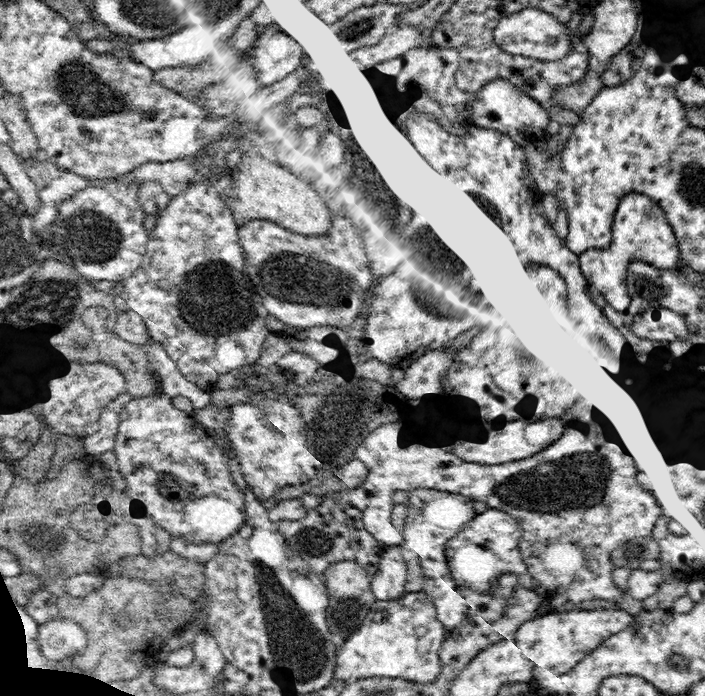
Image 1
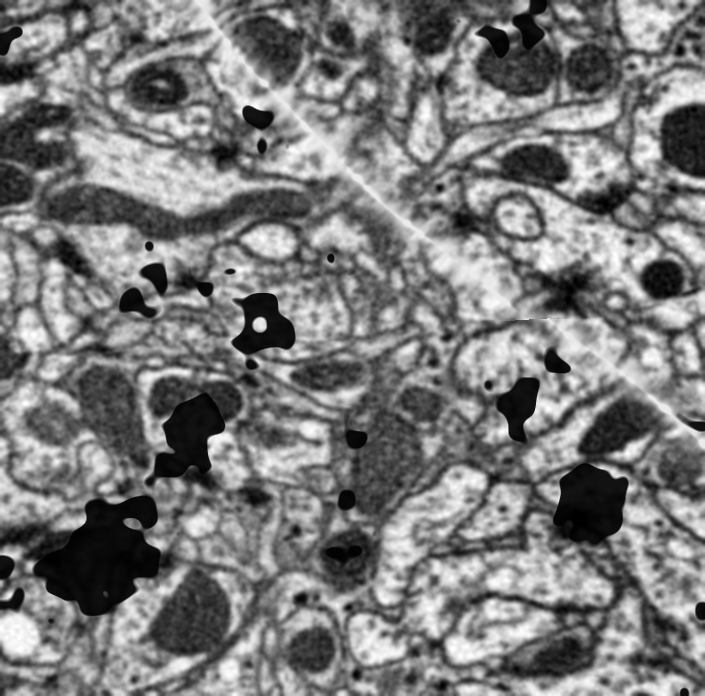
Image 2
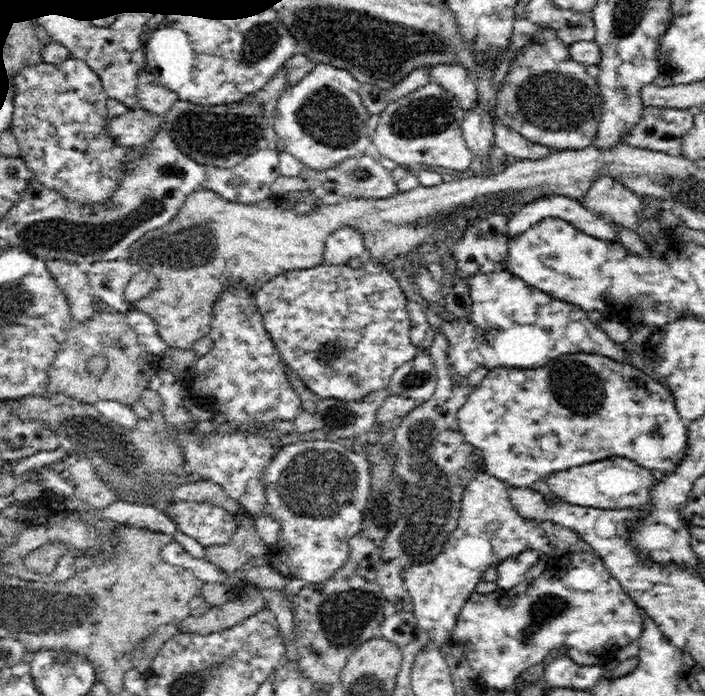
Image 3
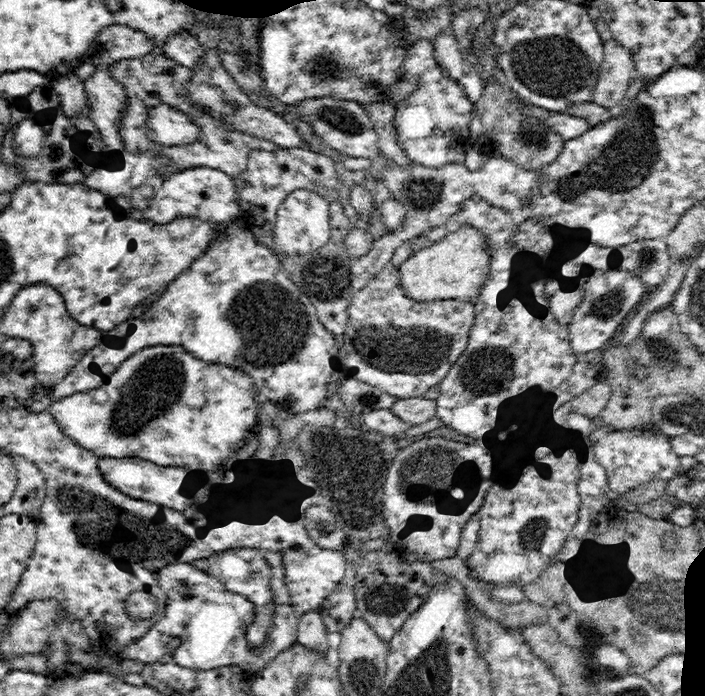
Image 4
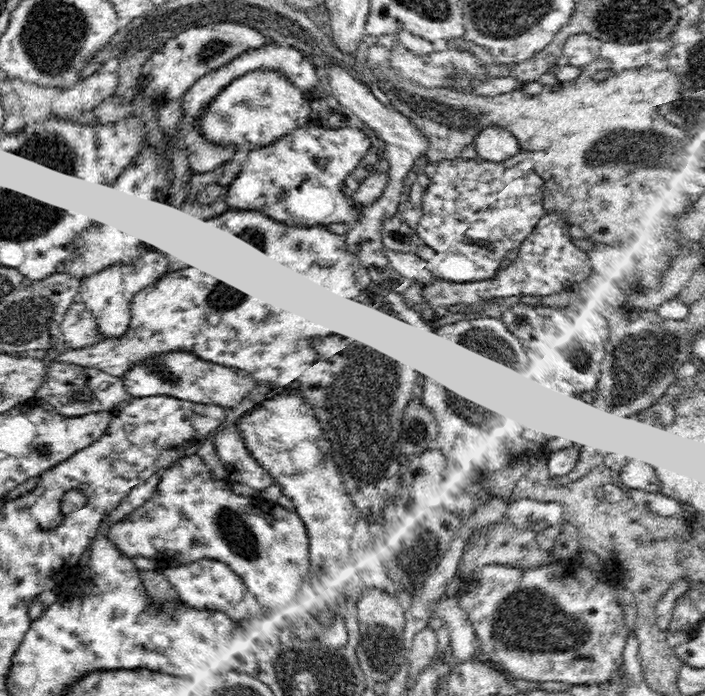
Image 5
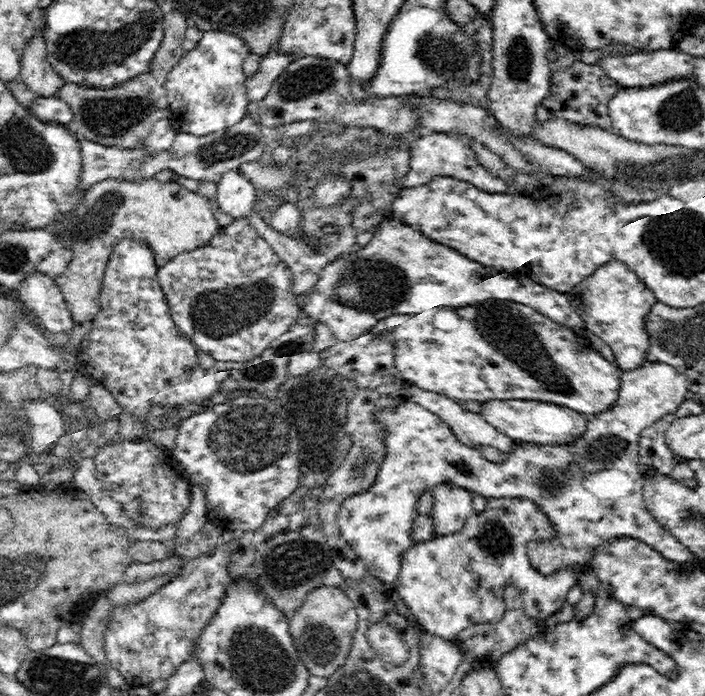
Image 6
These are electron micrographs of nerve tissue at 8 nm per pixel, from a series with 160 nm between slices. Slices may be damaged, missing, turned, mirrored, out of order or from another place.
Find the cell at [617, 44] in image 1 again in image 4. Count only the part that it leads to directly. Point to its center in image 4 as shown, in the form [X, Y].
[70, 90]

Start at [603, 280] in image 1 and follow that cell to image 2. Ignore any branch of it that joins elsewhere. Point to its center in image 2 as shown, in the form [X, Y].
[618, 428]

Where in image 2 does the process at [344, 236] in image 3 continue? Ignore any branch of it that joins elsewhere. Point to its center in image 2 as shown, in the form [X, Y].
[276, 242]

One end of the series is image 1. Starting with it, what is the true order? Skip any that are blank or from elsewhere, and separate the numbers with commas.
1, 4, 6, 3, 5, 2

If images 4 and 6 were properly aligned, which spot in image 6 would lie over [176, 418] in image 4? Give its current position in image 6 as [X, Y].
[489, 354]

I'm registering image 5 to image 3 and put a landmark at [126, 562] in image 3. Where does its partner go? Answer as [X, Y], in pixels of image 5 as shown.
[645, 499]

